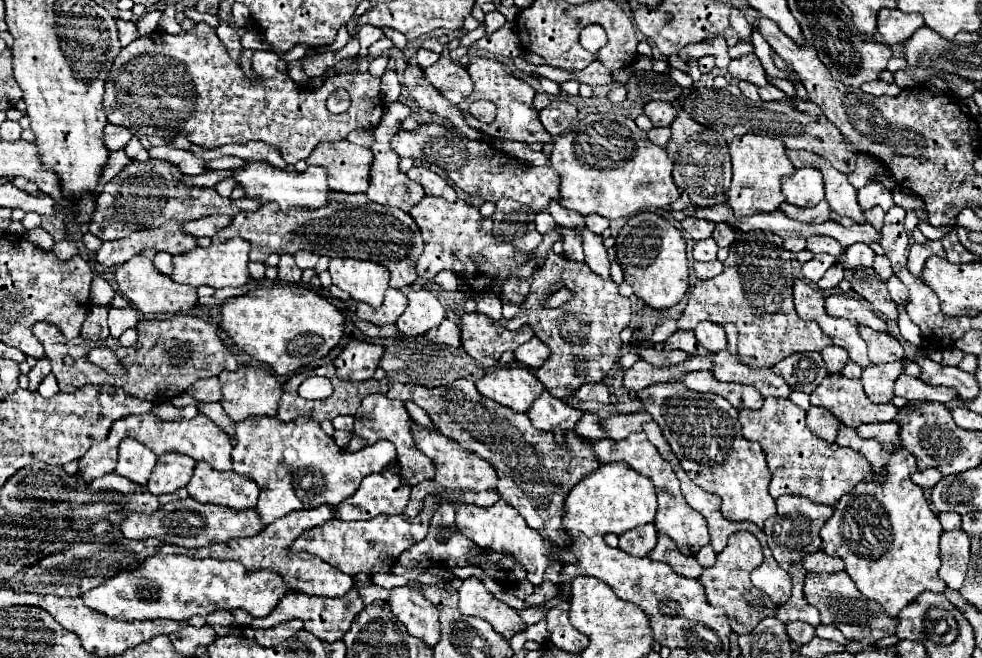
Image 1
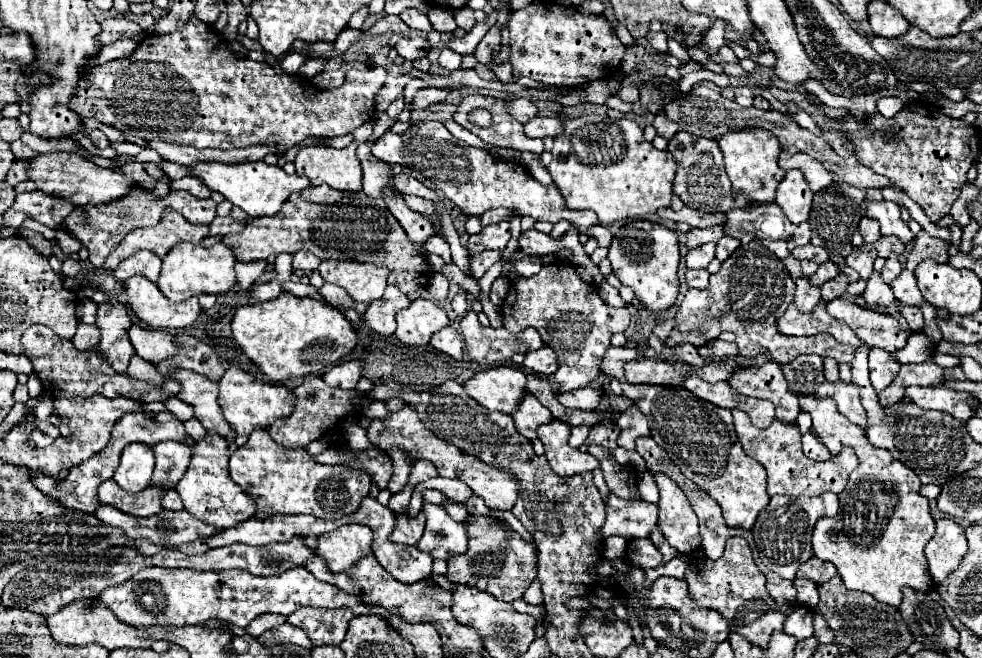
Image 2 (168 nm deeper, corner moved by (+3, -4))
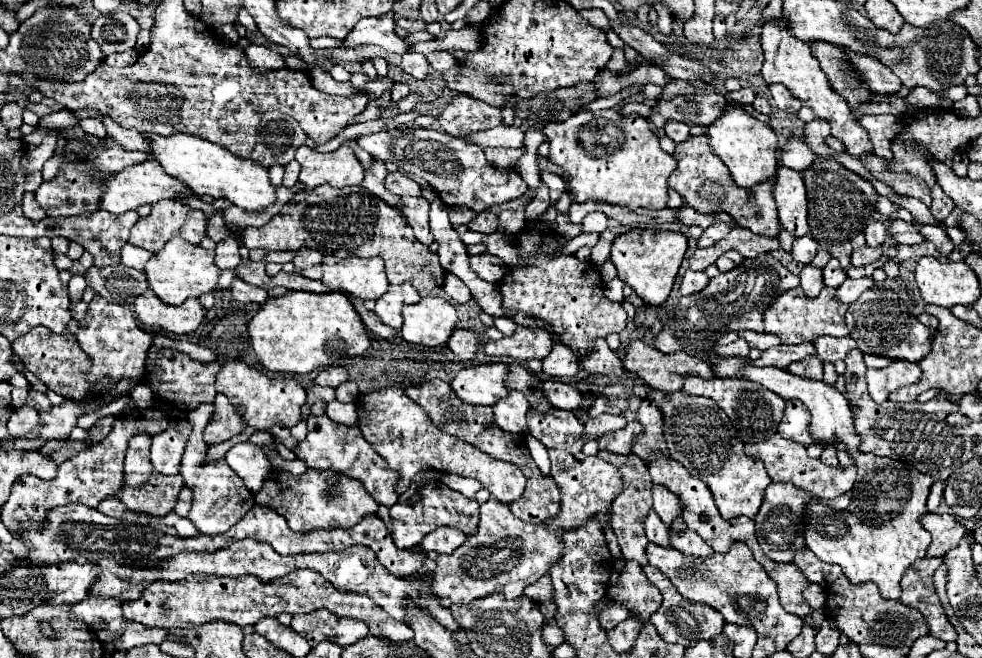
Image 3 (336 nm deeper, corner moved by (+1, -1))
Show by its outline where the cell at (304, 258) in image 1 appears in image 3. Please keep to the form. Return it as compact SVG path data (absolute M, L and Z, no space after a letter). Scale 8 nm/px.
M300 249L294 257L294 267L296 271L302 271L306 267L312 267L312 265L320 265L322 263L322 253L320 251L314 251L314 249Z

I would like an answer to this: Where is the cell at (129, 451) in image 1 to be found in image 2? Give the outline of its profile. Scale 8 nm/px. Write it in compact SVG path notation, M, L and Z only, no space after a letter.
M128 444L128 448L122 450L120 466L114 472L114 480L126 492L140 492L148 486L152 468L152 448L148 448L146 444Z

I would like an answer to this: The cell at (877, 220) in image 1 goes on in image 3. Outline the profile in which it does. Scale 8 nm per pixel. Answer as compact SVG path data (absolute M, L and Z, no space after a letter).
M880 221L870 223L864 233L866 233L866 245L868 247L878 247L878 245L886 243L886 227Z

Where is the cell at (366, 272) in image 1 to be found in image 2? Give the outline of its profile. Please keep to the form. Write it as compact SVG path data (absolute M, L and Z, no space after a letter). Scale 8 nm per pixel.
M324 260L318 268L322 278L336 284L348 292L354 302L374 302L384 294L388 268L376 264L356 264L356 262L336 262Z

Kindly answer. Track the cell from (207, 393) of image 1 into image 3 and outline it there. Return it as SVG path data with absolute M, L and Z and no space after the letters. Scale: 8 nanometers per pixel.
M156 345L150 347L148 359L146 359L146 385L152 389L154 397L158 395L158 401L164 401L168 405L174 405L182 411L196 409L202 401L214 401L216 389L214 389L214 379L216 373L220 371L220 363L200 363L190 359L188 355L174 351L174 349L160 349Z

